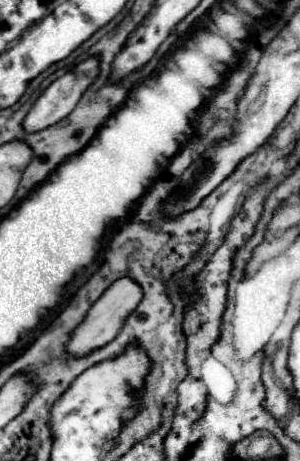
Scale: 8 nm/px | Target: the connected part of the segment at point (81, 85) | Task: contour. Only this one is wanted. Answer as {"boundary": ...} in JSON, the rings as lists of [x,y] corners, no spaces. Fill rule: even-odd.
{"boundary":[[[87,58],[85,62],[77,64],[71,72],[57,78],[31,106],[27,116],[23,118],[25,132],[39,132],[47,126],[57,124],[63,120],[79,102],[81,94],[99,74],[97,58]]]}

